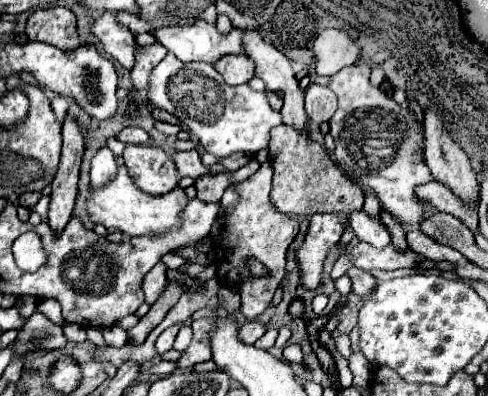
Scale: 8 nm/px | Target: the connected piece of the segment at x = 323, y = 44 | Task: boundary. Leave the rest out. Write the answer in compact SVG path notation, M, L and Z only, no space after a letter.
M325 29L313 43L315 53L315 73L317 75L335 75L343 67L349 67L357 61L359 49L349 39L345 31Z

